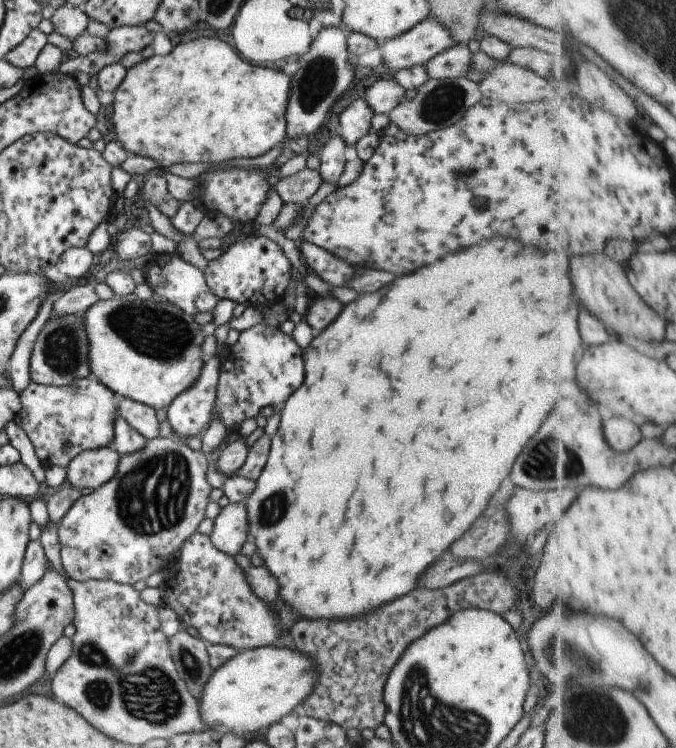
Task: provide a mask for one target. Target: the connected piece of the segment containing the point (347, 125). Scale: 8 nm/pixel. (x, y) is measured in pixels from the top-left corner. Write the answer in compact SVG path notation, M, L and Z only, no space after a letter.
M358 97L354 100L339 117L339 123L342 125L341 137L346 141L346 144L353 145L368 134L368 130L372 127L372 117L375 112L367 103L366 99Z

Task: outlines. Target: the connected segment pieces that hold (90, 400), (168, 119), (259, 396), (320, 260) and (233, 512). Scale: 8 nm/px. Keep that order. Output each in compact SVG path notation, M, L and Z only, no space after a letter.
M90 372L88 376L64 386L41 385L30 381L30 384L22 392L19 392L19 395L21 409L16 416L16 422L28 435L39 460L45 468L50 465L58 465L66 469L68 463L80 452L112 445L120 399L113 390L104 386L95 374Z
M200 37L190 42L180 43L172 49L170 54L166 56L152 55L143 61L136 63L134 66L127 70L124 80L120 86L113 92L113 101L108 107L108 122L112 138L116 139L131 156L138 155L152 160L157 160L168 167L171 164L180 164L180 162L222 162L226 159L233 158L256 158L262 156L269 150L280 145L285 139L287 127L286 109L288 104L288 95L291 93L291 78L284 75L279 70L270 70L264 66L252 66L250 62L242 60L239 54L234 52L234 48L226 42L222 42L217 37Z
M258 323L244 329L235 344L224 350L221 360L211 419L218 416L227 429L236 430L242 421L255 420L266 406L280 409L304 382L303 348L298 346L292 335L284 334L279 327Z
M308 241L300 243L298 249L306 267L329 285L346 284L354 272L346 261Z
M246 502L230 503L221 508L209 534L211 541L218 550L230 556L240 554L242 546L246 544L249 536L249 520L247 517Z

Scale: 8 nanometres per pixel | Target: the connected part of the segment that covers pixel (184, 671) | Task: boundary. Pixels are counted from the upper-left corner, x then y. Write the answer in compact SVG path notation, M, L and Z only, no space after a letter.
M184 623L180 626L178 633L169 638L171 657L180 678L183 678L192 696L200 701L205 684L212 678L215 669L211 667L204 640L189 634Z

